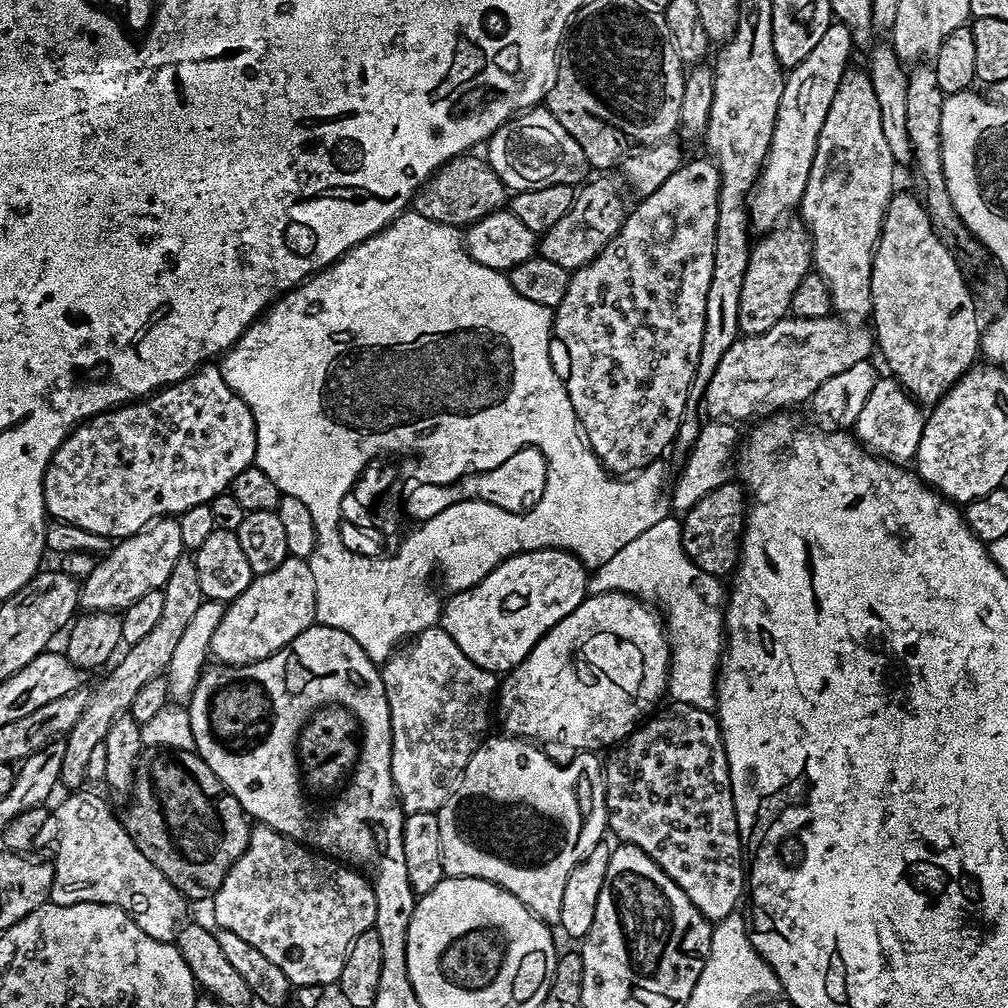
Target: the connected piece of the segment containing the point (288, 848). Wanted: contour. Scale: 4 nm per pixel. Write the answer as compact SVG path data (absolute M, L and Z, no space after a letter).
M261 823L249 831L246 850L230 866L222 886L211 897L211 904L216 928L231 930L238 938L250 942L250 946L270 958L270 962L286 974L289 985L296 988L335 985L342 974L342 966L346 966L350 946L358 934L373 931L376 922L376 899L367 876Z

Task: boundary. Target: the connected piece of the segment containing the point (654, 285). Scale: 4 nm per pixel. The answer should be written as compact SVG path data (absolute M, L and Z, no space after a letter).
M703 158L704 160L692 160L689 162L681 163L678 170L674 170L674 174L670 174L670 178L666 178L666 182L662 182L662 186L658 186L658 190L654 190L654 194L643 197L639 201L640 205L636 209L629 211L624 217L624 225L620 228L620 232L614 239L612 239L608 245L593 258L593 260L585 265L584 268L577 268L568 277L568 285L566 286L566 292L562 294L562 300L557 308L554 310L552 317L552 334L555 343L561 344L564 347L564 352L568 355L568 376L566 372L566 387L568 390L568 397L570 398L570 406L574 406L574 414L576 415L576 423L579 424L581 433L588 445L592 449L595 456L600 459L606 458L606 460L618 460L618 471L615 475L623 478L631 473L639 472L641 468L645 468L647 464L651 464L652 461L661 459L665 454L664 451L673 447L676 431L680 425L680 419L686 415L686 406L689 407L690 401L688 398L688 391L692 385L692 379L696 373L696 367L698 366L698 354L702 350L702 326L704 325L704 319L706 318L706 293L710 291L710 274L714 274L714 246L716 245L716 223L718 222L718 202L720 201L720 171L716 168L716 165L712 163L711 159Z

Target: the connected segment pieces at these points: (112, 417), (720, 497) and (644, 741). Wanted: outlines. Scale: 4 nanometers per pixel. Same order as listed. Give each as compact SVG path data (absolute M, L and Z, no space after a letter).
M201 366L185 380L179 380L176 384L161 388L159 392L154 392L143 400L122 404L109 412L100 412L97 416L91 416L88 421L73 428L72 433L62 442L62 446L58 446L58 450L52 455L52 461L48 464L48 469L44 471L44 510L53 521L78 526L82 530L90 530L94 534L119 542L128 536L138 534L153 520L176 518L181 512L190 510L190 506L209 504L215 496L221 496L223 492L229 491L234 478L238 478L242 470L253 467L255 458L256 427L252 411L248 409L246 402L242 402L242 398L238 398L238 394L234 394L234 390L230 390L230 386L226 386L219 367Z
M727 482L706 494L692 509L683 513L680 525L682 550L706 574L727 577L740 558L740 538L744 531L746 493L739 483Z
M675 702L669 705L649 715L626 739L615 745L607 753L608 760L606 756L603 761L607 831L611 835L613 832L617 841L638 846L638 850L646 853L708 920L724 920L737 911L736 903L746 892L746 864L742 859L726 750L718 721L709 709Z

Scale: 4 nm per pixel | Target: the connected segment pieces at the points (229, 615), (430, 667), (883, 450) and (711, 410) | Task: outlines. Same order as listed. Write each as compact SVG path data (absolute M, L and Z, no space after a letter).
M287 556L275 570L270 570L270 574L253 576L250 586L230 601L222 614L222 622L218 622L218 630L214 630L208 650L224 666L253 664L286 648L302 630L315 623L316 595L311 563L297 556Z
M439 626L428 628L424 632L420 632L414 637L411 644L412 649L410 649L409 652L397 651L382 668L384 689L386 690L386 702L390 706L390 730L392 731L390 770L392 771L392 781L396 787L400 807L404 809L405 813L437 813L440 811L440 807L446 802L446 798L450 798L450 794L455 790L456 783L460 780L460 775L466 770L466 762L470 762L474 750L478 750L480 743L489 735L488 712L490 716L494 708L494 701L498 695L498 676L497 673L482 670L482 666L470 662L470 658L466 658L466 654L462 654L462 650L458 650L458 646L454 646L454 638L450 638L450 634L446 634L444 629Z
M894 378L887 379L877 379L874 390L870 390L870 398L866 398L856 419L854 435L869 452L883 456L885 460L908 462L915 457L918 442L922 442L926 416L921 405L913 400L898 381Z
M829 314L822 318L798 318L794 315L787 315L783 320L774 322L774 326L770 326L770 330L766 330L757 336L741 335L734 342L734 346L730 346L730 350L726 350L726 354L722 354L722 360L718 362L718 368L714 370L714 378L710 378L710 382L704 391L704 399L702 407L708 411L706 414L708 420L726 420L731 422L741 422L740 420L748 420L755 412L764 412L760 414L772 414L777 410L788 410L791 404L800 404L811 401L813 394L818 390L818 386L822 386L822 382L834 378L834 374L842 374L842 370L850 370L850 366L854 366L858 362L869 359L874 352L874 332L871 327L865 326L860 322L845 322L839 315Z

